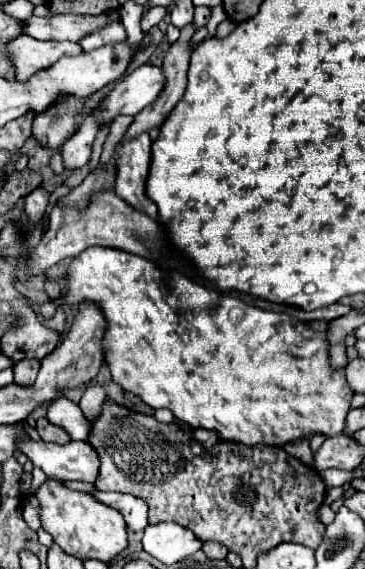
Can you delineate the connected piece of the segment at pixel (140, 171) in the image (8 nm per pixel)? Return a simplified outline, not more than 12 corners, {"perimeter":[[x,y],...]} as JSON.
{"perimeter":[[140,134],[116,158],[116,196],[158,220],[146,196],[152,140]]}

